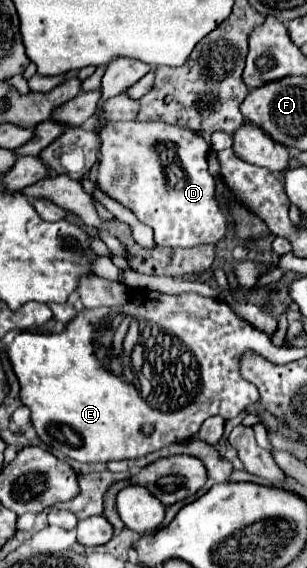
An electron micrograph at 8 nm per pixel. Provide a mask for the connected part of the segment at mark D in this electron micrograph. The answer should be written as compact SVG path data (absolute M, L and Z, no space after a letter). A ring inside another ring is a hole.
M126 122L104 124L100 132L100 164L96 186L154 230L158 246L192 248L198 244L218 244L226 238L228 220L222 204L216 198L216 180L208 172L206 140L192 128L172 126L166 122L148 122L148 126L126 126ZM154 142L174 146L174 168L164 166L160 158L146 158L158 154Z

